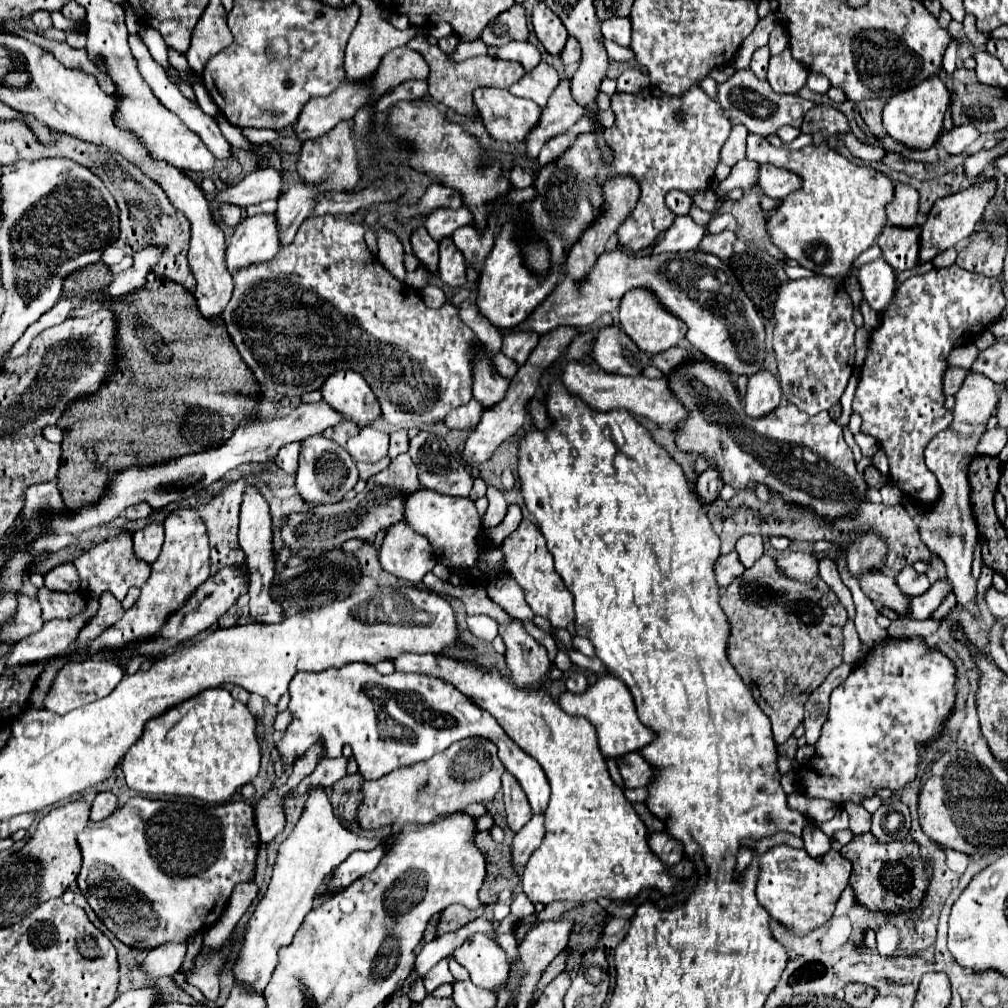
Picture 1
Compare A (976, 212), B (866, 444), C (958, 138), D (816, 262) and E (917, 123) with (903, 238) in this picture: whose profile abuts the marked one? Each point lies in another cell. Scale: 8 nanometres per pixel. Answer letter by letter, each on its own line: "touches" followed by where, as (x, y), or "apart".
A: touches (918, 245)
B: apart
C: apart
D: touches (880, 232)
E: apart

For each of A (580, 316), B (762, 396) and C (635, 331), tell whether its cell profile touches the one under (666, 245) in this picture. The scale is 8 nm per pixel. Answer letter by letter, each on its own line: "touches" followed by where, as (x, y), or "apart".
A: touches (671, 252)
B: apart
C: apart

